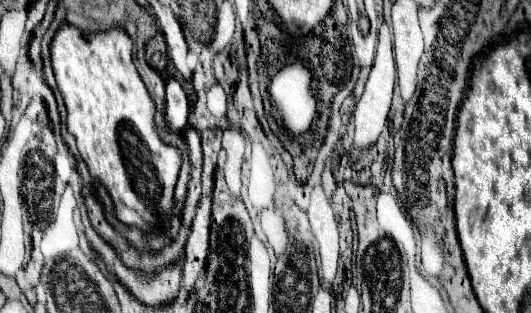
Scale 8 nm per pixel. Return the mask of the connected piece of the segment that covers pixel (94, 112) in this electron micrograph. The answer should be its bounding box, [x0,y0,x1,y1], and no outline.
[50,21,180,233]

